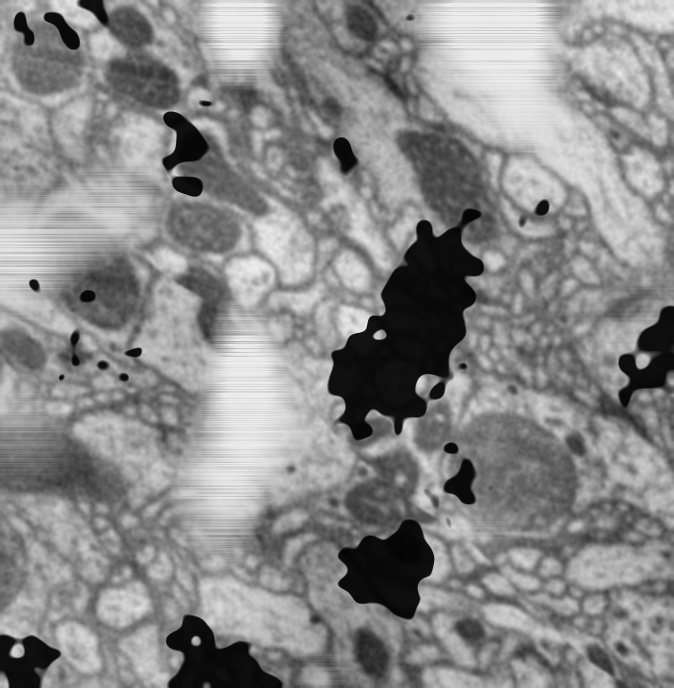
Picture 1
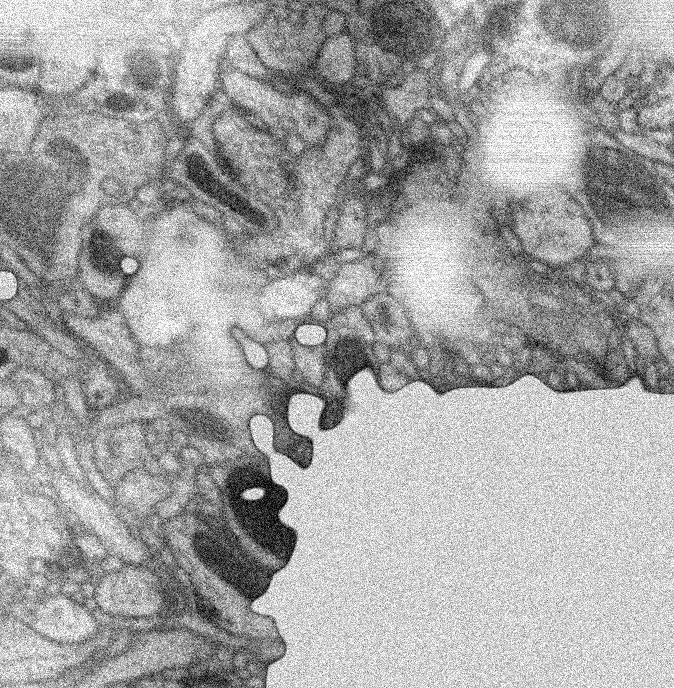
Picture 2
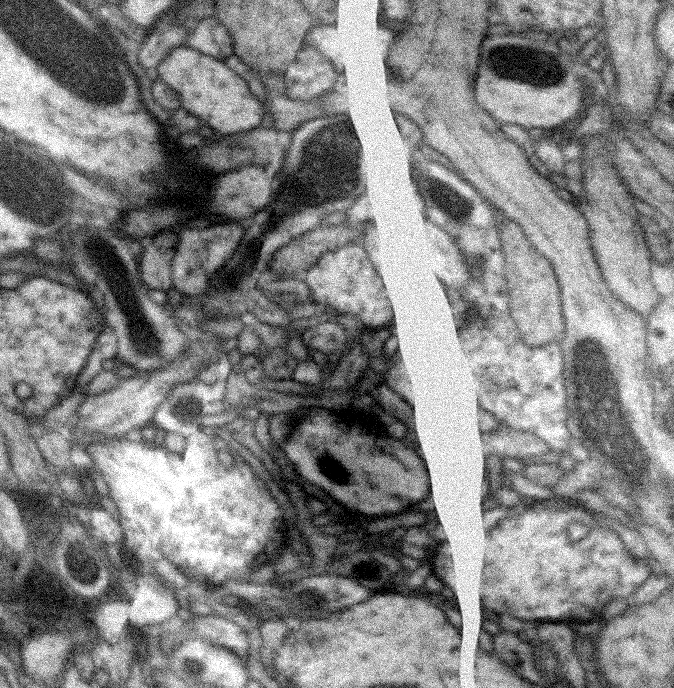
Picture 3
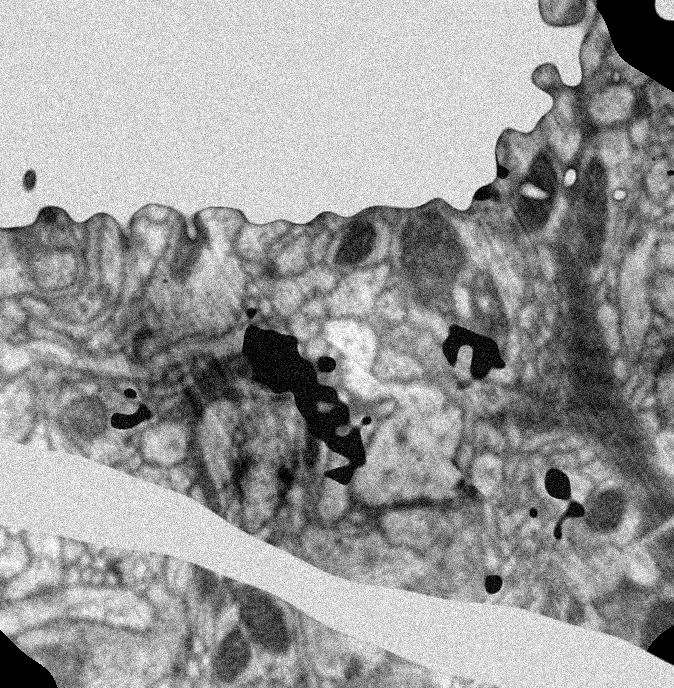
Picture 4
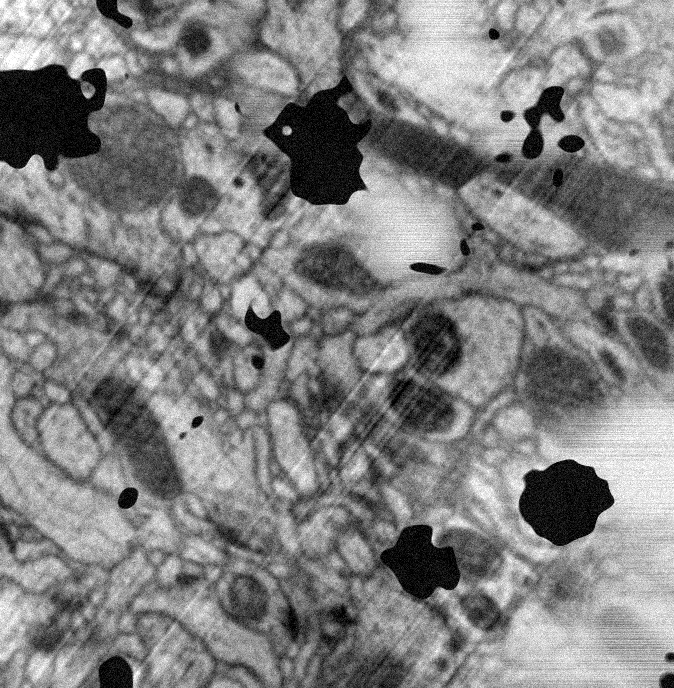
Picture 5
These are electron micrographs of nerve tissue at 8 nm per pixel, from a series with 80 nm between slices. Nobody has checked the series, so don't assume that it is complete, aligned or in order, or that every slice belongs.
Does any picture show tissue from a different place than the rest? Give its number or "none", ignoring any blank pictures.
3

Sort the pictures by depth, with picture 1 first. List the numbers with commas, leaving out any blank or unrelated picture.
1, 5, 4, 2

